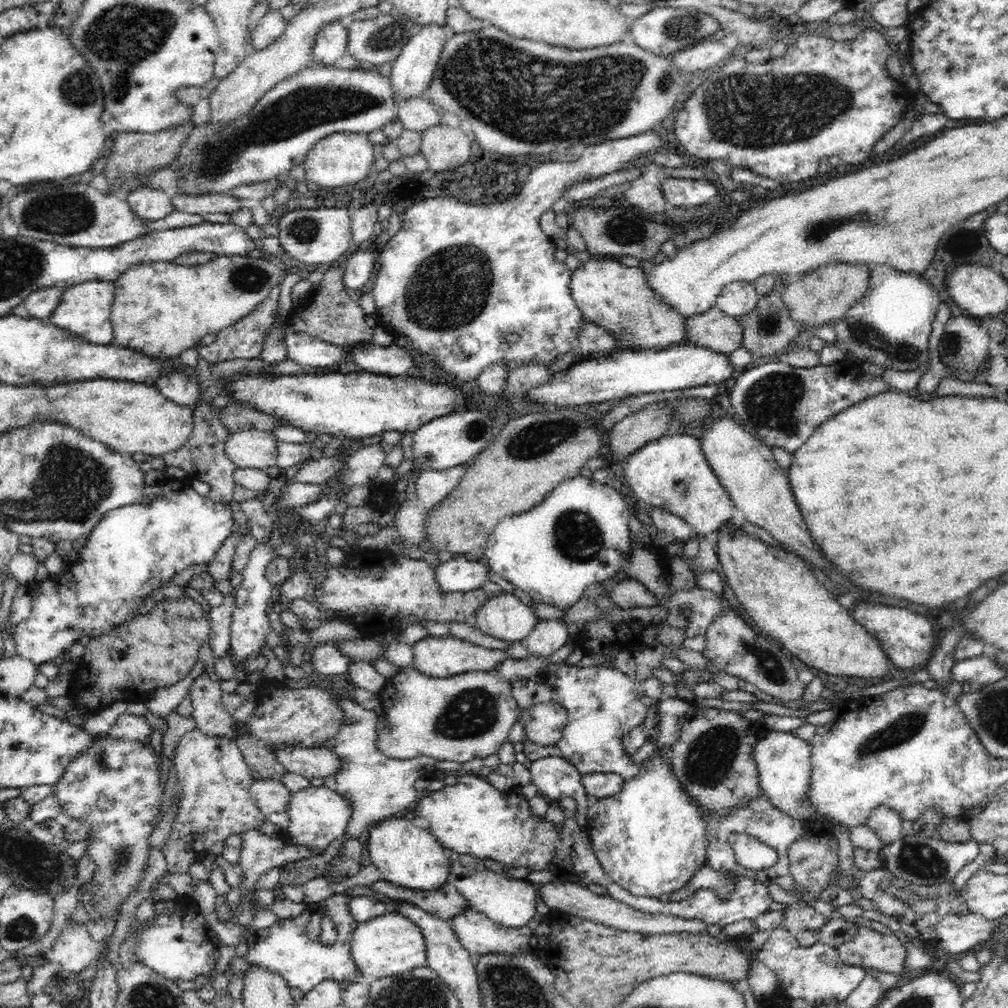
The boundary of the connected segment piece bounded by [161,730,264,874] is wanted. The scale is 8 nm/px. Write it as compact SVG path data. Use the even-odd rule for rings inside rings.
M198 730L188 732L184 734L175 749L174 763L178 776L175 796L179 801L179 809L169 837L161 850L167 860L166 873L187 874L194 862L202 861L202 858L210 853L212 844L225 841L230 835L255 829L263 823L264 817L251 799L251 786L254 784L254 777L252 777L250 767L246 765L244 755L234 739L217 738L211 741Z

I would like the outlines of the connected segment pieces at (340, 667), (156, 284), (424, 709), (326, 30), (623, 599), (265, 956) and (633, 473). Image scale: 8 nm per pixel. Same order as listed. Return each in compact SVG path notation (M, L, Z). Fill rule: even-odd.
M330 643L318 645L310 653L312 660L307 668L314 675L322 678L346 673L352 662L338 651L337 646Z
M256 254L215 256L209 262L196 266L184 266L175 261L129 266L113 282L115 293L110 315L114 335L112 344L137 350L150 358L174 358L184 350L196 347L204 335L215 337L227 326L250 314L282 280L281 268Z
M413 665L400 669L394 677L389 678L386 681L386 684L382 687L382 690L378 693L378 700L380 702L378 709L386 719L386 726L384 732L381 732L377 736L377 749L388 758L408 759L416 758L418 756L427 756L436 758L437 760L452 760L458 763L468 762L468 760L472 760L473 758L484 759L487 756L496 754L500 746L509 740L508 736L510 730L517 723L524 725L526 741L534 742L536 745L552 746L561 740L568 718L567 710L557 702L540 702L540 704L536 704L536 706L532 706L532 708L528 708L528 710L521 710L521 708L517 705L517 700L512 694L512 685L510 685L508 681L504 682L498 680L494 673L472 671L464 674L456 674L456 676L449 678L434 678L420 673L420 671L414 668Z
M336 21L325 24L316 34L316 42L312 46L310 58L313 62L330 66L346 53L348 46L347 21Z
M637 579L615 582L608 597L620 609L656 606L656 596Z
M335 894L326 898L323 901L310 903L306 905L304 912L292 919L278 919L278 922L274 926L266 929L256 929L252 931L247 938L247 959L251 966L265 966L268 970L277 972L292 988L299 988L302 992L308 992L312 990L317 984L325 980L334 980L338 983L342 981L354 982L360 980L360 972L356 966L355 960L352 958L351 942L354 931L359 925L356 922L349 911L350 897L343 894ZM324 915L330 915L334 925L336 925L336 931L338 931L338 938L332 946L326 946L321 943L320 931L321 931L321 918Z
M662 435L635 450L624 462L623 472L638 503L647 509L660 508L684 519L694 533L716 533L726 521L739 519L737 510L710 468L698 438L689 435Z

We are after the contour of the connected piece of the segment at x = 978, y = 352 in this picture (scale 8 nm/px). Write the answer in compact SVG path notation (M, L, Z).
M951 316L944 326L936 355L946 366L950 366L949 376L962 382L970 382L986 366L990 354L990 342L992 342L990 333L984 330L983 326L974 324L970 318Z

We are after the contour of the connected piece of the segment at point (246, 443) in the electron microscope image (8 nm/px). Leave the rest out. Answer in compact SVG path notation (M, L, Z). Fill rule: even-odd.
M242 430L226 438L226 456L236 468L275 471L279 440L266 430Z

